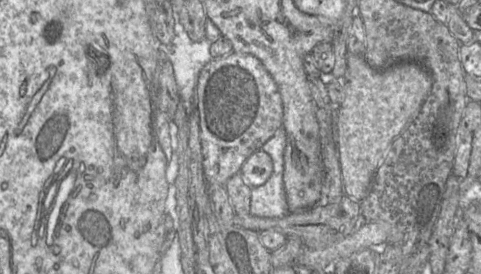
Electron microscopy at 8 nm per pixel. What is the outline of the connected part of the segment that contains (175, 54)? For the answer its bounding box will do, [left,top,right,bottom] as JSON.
[160,21,213,118]

